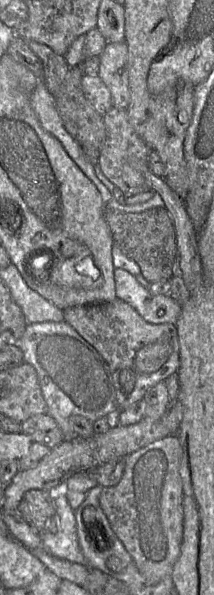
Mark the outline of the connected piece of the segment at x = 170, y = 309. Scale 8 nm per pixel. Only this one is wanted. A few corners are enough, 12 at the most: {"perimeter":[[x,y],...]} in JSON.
{"perimeter":[[115,268],[116,298],[149,323],[176,323],[179,305]]}

